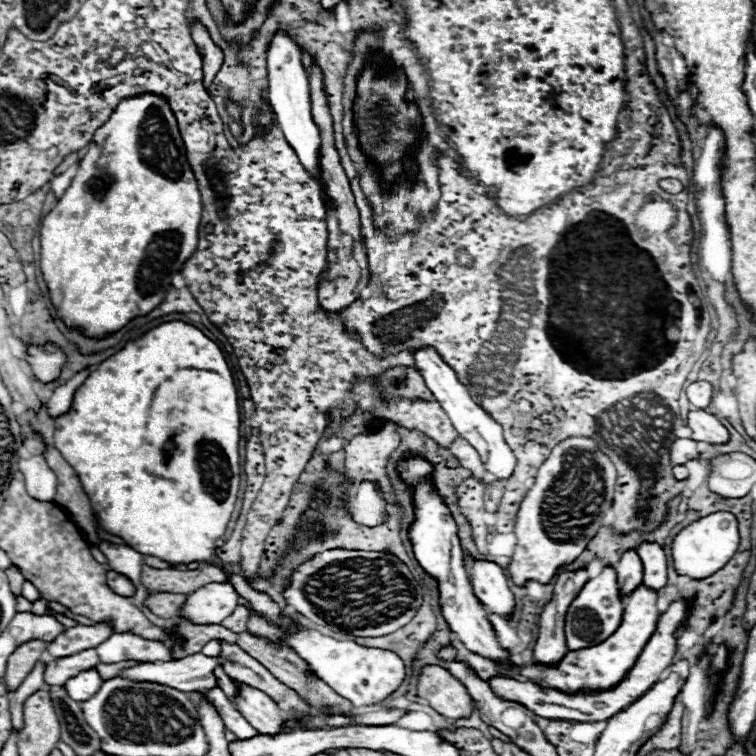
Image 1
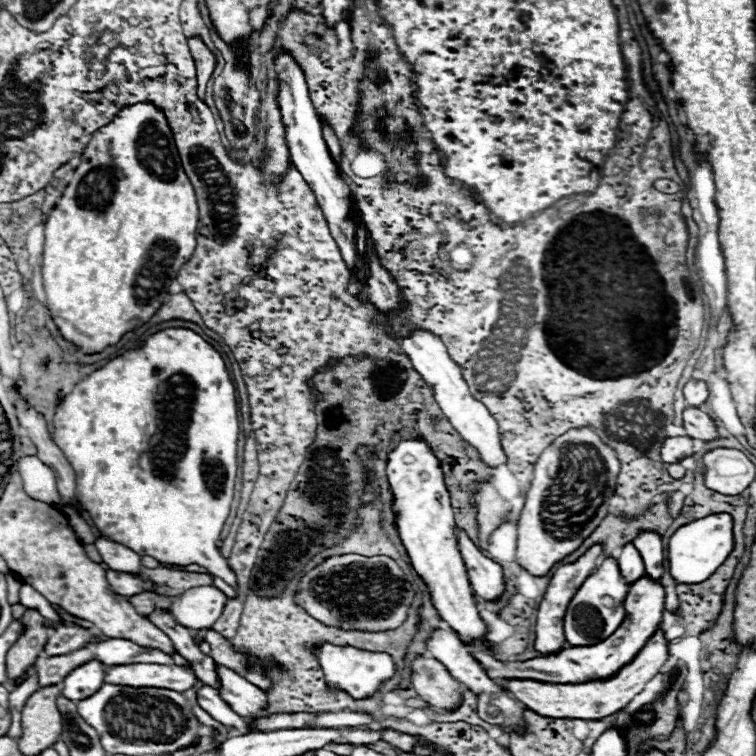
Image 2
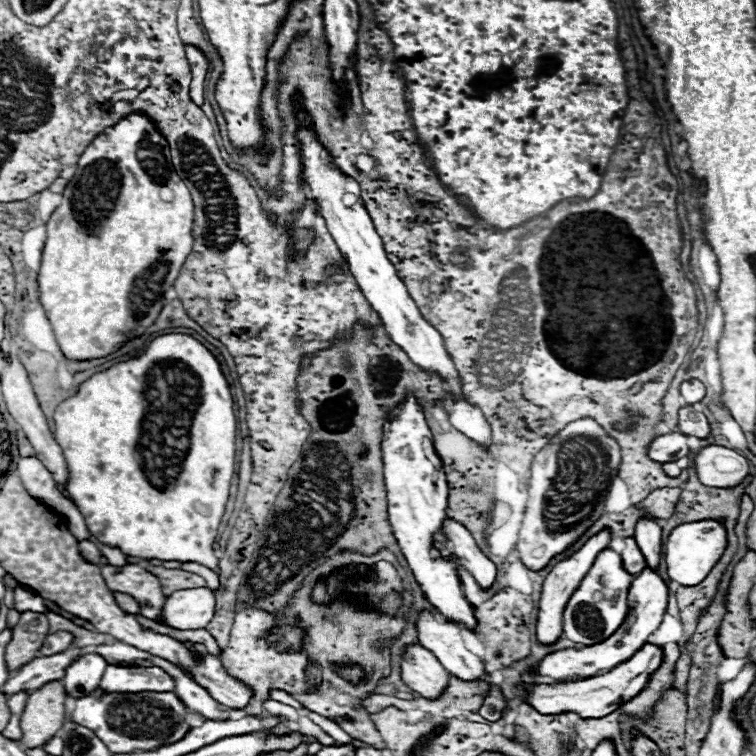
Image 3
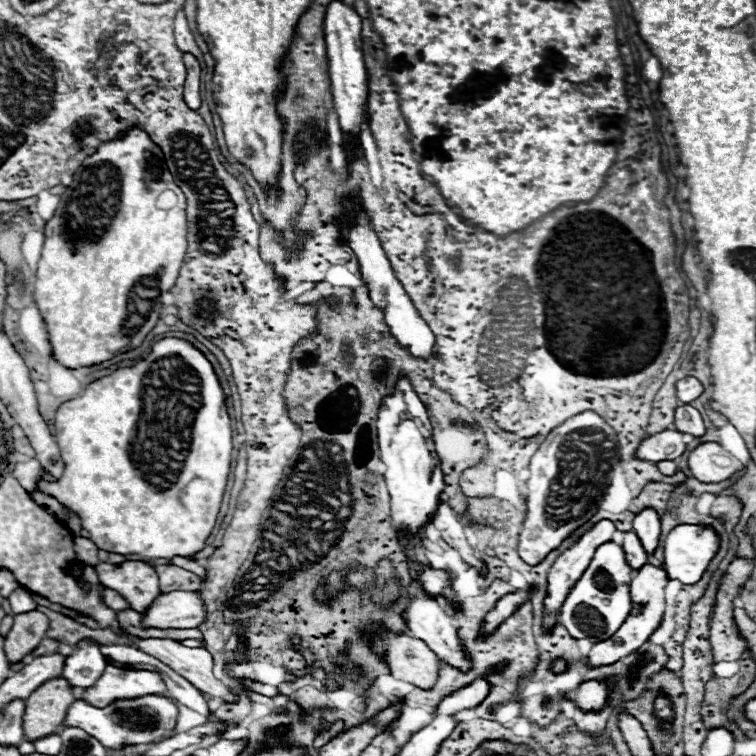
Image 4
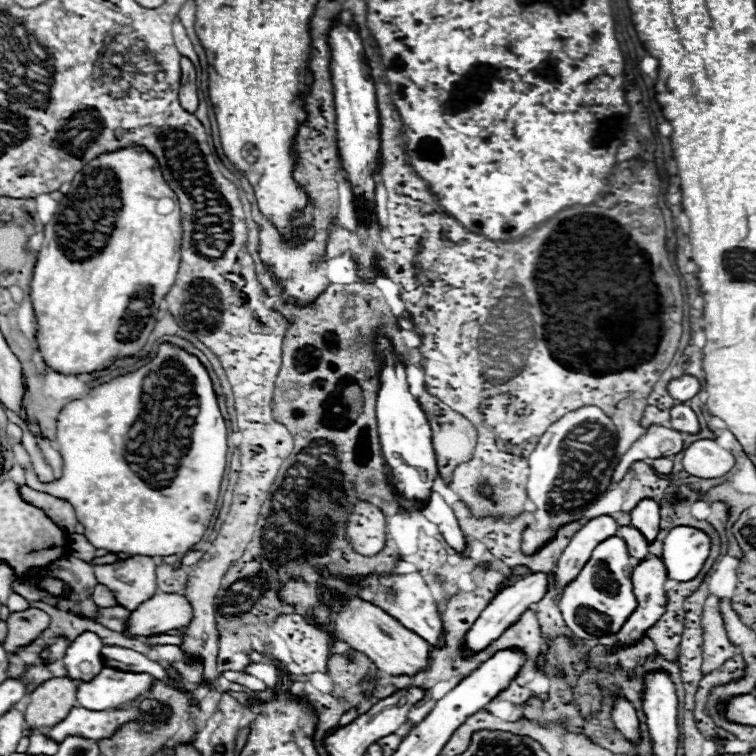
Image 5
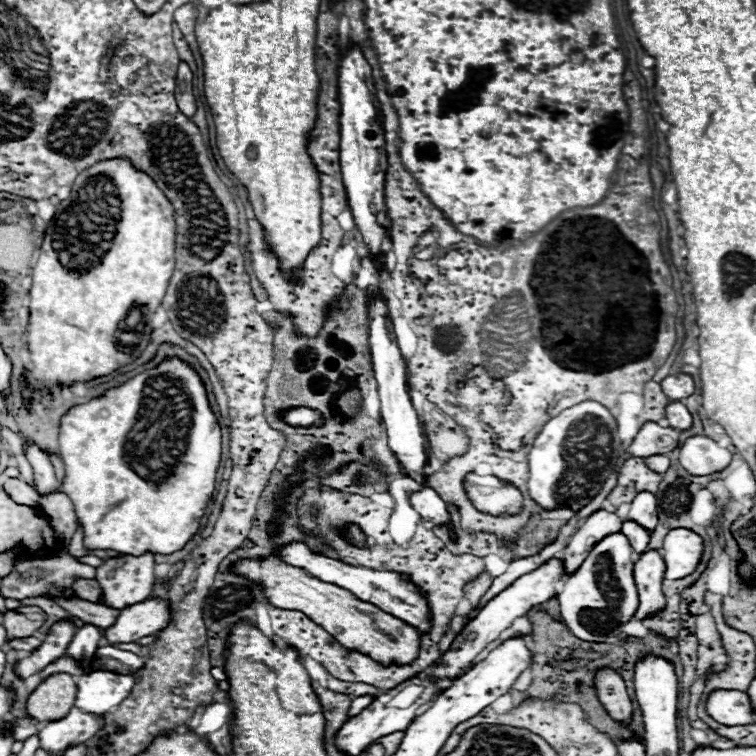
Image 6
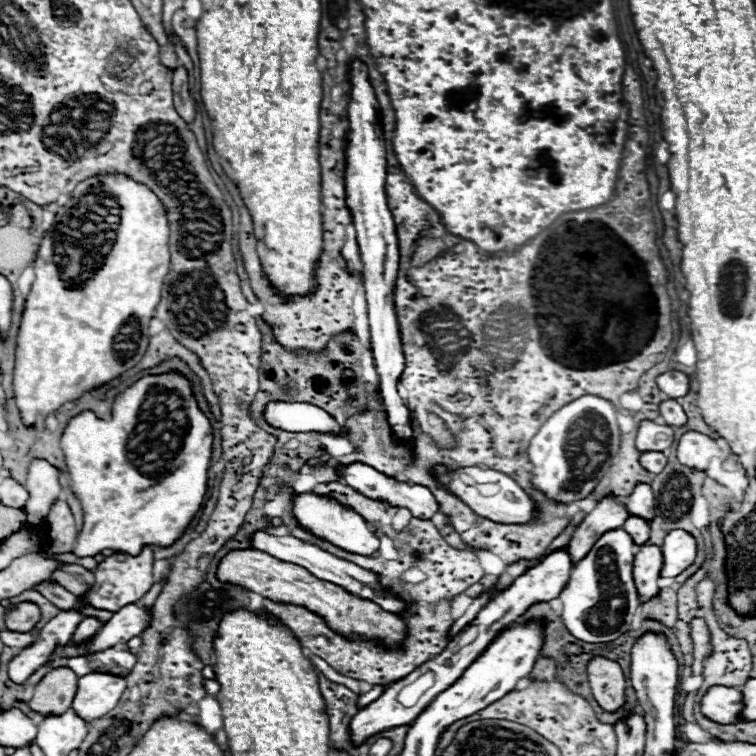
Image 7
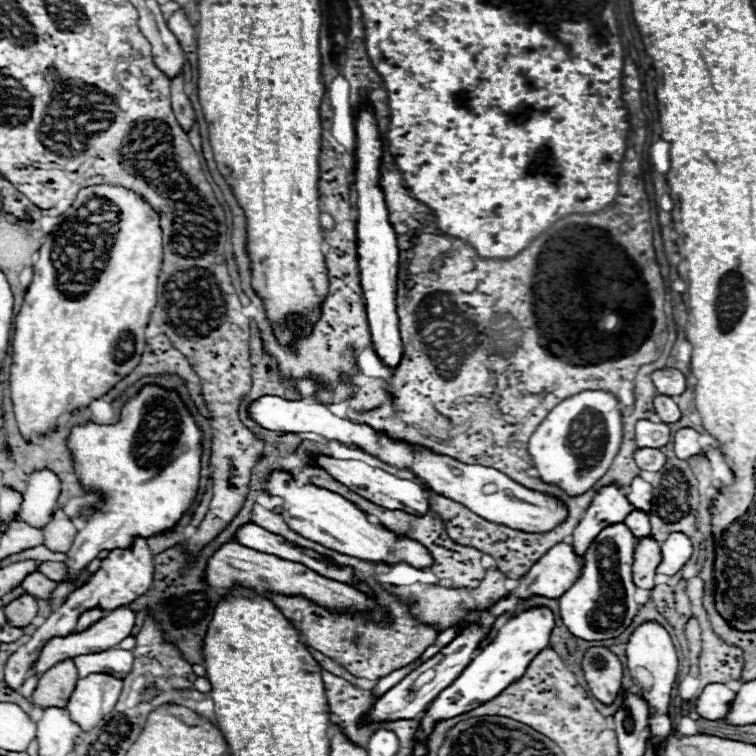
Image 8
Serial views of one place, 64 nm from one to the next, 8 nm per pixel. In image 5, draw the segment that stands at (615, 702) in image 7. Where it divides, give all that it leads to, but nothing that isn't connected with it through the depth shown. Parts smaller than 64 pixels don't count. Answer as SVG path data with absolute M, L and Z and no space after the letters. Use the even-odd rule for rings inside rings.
M620 696L614 704L614 710L612 710L612 720L616 724L616 728L624 734L626 740L630 740L632 744L640 742L640 722L636 718L636 710L632 708L632 704Z

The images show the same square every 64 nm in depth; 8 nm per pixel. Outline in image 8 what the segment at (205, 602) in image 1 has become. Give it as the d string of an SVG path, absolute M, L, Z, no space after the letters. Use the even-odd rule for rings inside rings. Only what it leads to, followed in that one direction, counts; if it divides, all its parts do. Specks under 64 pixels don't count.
M118 608L118 610L114 610L114 612L110 612L108 616L104 616L100 622L96 622L92 628L88 628L86 632L80 632L80 634L70 634L70 636L66 636L66 638L52 638L46 646L44 646L44 650L42 650L42 654L40 654L40 660L34 664L34 668L32 668L32 674L44 674L48 668L52 668L54 664L58 664L58 662L62 662L62 660L66 660L66 658L74 658L74 656L80 656L80 654L94 654L94 652L102 652L102 650L106 650L106 648L112 648L112 646L116 646L116 644L120 644L124 638L128 638L130 634L132 634L132 628L134 628L134 624L136 624L136 614L134 614L134 610L130 610L130 608Z

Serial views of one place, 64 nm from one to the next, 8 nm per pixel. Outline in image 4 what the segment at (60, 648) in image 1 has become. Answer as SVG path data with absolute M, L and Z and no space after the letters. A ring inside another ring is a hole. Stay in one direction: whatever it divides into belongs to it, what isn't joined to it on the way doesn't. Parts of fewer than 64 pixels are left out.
M46 638L40 642L40 646L34 650L34 656L44 656L44 654L54 654L58 652L60 648L60 642L58 640L52 640L52 638Z

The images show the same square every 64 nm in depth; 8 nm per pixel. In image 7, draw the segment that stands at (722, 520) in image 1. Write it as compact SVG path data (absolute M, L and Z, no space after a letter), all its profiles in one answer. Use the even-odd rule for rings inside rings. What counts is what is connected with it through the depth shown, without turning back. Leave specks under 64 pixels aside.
M672 530L662 544L662 554L664 554L662 576L676 578L678 574L682 574L688 566L694 564L696 552L698 544L692 534L688 534L686 530Z

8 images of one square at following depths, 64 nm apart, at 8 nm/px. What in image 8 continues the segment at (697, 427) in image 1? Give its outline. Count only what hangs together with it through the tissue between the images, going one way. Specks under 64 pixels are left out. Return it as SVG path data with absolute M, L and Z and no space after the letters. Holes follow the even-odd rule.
M656 396L654 408L656 408L656 414L660 416L660 420L666 420L666 424L678 422L682 418L678 404L670 396Z

